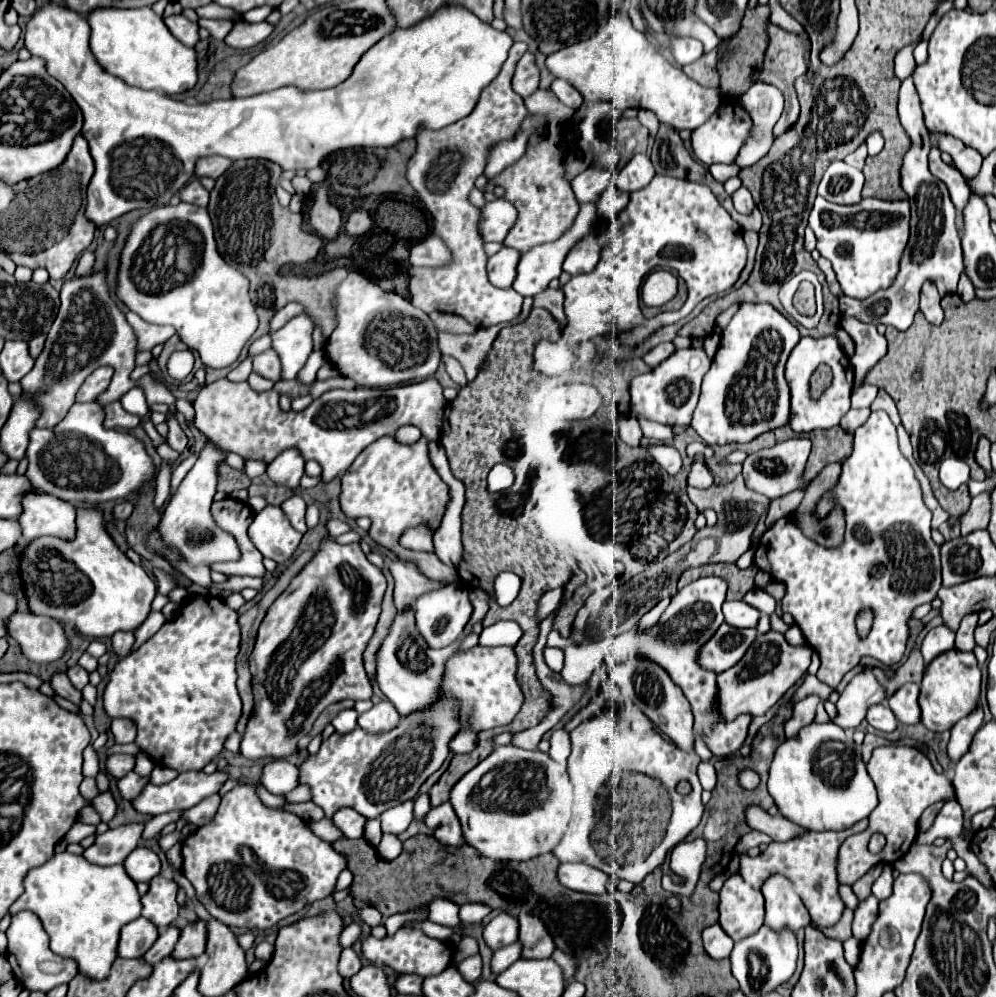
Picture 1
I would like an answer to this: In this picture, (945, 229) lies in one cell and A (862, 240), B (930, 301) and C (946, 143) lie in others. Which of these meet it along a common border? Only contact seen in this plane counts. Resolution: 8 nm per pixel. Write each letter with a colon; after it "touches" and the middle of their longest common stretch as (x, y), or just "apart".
A: touches (897, 263)
B: touches (922, 286)
C: touches (929, 140)

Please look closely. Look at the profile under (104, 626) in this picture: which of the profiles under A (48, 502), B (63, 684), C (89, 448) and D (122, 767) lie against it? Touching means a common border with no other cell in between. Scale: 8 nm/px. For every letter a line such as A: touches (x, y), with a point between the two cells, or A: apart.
A: touches (57, 535)
B: apart
C: touches (87, 505)
D: apart

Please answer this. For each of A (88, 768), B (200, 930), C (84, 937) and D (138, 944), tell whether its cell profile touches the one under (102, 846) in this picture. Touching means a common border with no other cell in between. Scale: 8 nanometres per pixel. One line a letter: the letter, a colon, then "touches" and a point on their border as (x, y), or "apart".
A: apart
B: apart
C: touches (98, 864)
D: apart

